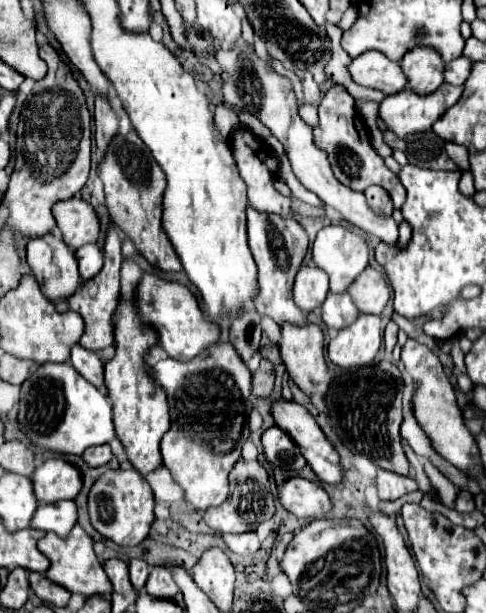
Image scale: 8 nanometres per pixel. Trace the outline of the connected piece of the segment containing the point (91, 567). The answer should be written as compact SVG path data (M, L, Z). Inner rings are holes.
M74 525L74 529L70 531L68 537L58 537L56 533L46 533L38 541L38 549L50 559L50 569L46 571L46 577L50 581L62 585L70 593L82 593L84 597L112 593L112 583L106 577L102 565L98 563L98 557L94 555L92 539L80 525Z

